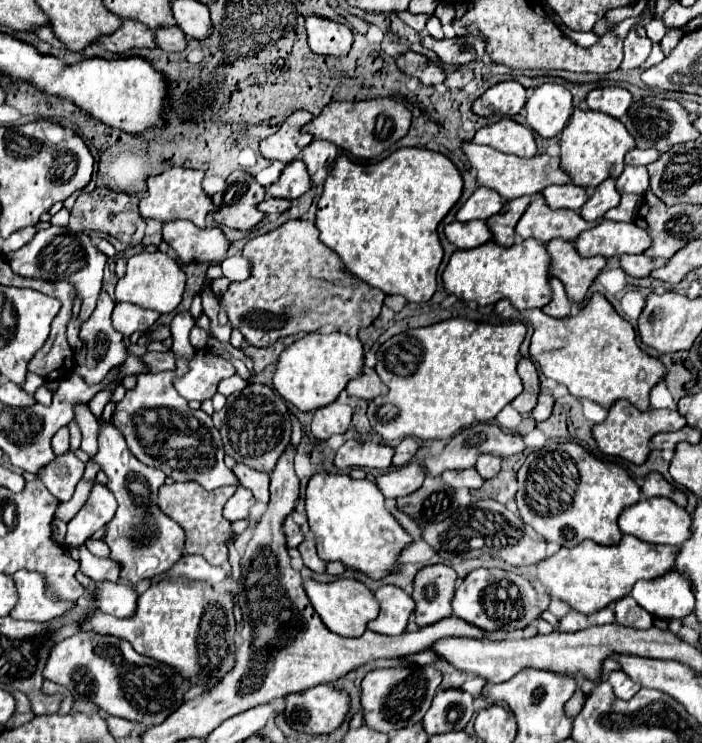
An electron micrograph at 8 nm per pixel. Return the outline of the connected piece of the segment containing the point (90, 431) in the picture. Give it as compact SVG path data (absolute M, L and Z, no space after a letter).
M75 406L75 418L77 426L81 428L83 434L83 442L81 442L81 450L85 450L89 456L97 453L97 420L93 416L93 412L89 410L89 406Z

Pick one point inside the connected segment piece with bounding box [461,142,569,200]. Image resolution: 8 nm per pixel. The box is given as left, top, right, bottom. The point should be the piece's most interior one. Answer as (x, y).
(510, 176)

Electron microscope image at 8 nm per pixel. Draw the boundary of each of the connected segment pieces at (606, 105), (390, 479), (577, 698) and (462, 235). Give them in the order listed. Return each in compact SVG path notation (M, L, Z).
M619 86L595 88L587 94L585 102L591 110L611 114L613 118L623 118L627 108L631 106L631 92L625 88L619 88Z
M409 462L403 468L397 468L393 472L387 472L377 478L377 486L383 492L385 498L399 498L415 492L427 476L427 470L423 470L421 462Z
M575 690L575 694L569 698L569 702L567 702L567 706L565 706L565 714L567 714L569 718L575 718L575 716L583 710L585 698L587 698L587 696L585 696L581 690Z
M453 220L451 224L445 226L443 232L445 232L447 240L461 250L477 248L477 246L491 240L491 232L485 226L485 222L457 222L457 220Z

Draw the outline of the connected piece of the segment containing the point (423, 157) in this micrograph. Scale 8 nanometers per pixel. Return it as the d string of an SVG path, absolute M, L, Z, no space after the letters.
M399 148L381 162L353 162L341 154L329 172L323 194L317 204L317 228L321 242L341 256L349 270L369 286L385 294L401 294L407 302L427 302L437 290L437 268L443 260L443 248L437 236L437 224L459 200L463 178L455 164L425 148Z

